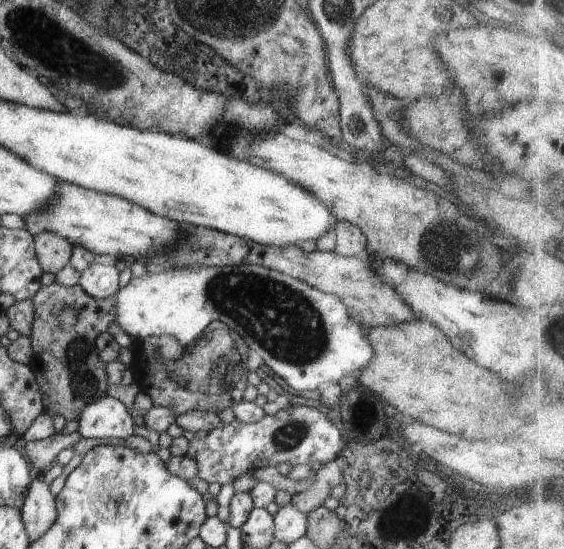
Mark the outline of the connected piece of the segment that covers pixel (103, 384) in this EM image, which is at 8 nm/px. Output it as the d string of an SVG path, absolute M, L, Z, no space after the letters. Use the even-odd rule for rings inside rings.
M59 283L41 285L32 298L34 320L30 334L32 361L30 367L35 373L34 383L40 386L45 412L49 415L61 414L66 421L78 420L81 411L95 400L107 395L109 380L105 371L106 364L99 358L95 340L99 334L107 332L114 321L115 294L103 300L90 297L81 286L65 288ZM65 306L77 310L77 322L73 328L57 326L59 312Z

